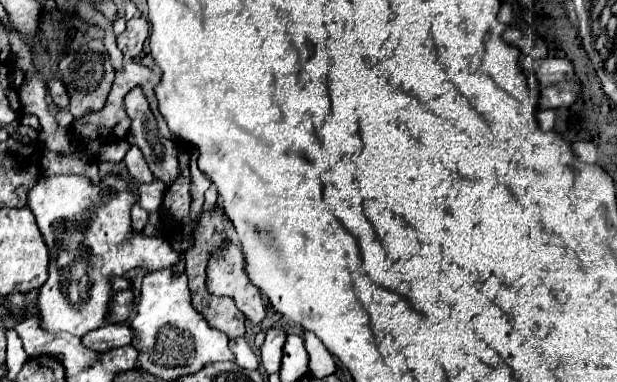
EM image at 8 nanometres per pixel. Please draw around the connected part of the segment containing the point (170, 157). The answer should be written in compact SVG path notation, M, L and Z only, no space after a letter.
M132 89L126 95L126 113L132 119L128 143L140 147L154 177L170 187L180 177L178 147L158 133L156 119L140 89Z

